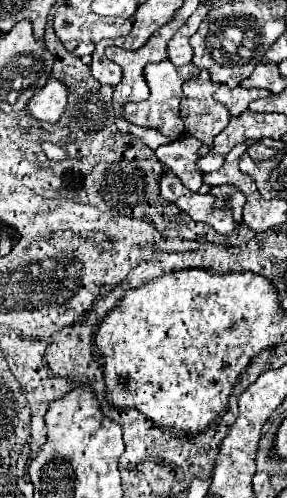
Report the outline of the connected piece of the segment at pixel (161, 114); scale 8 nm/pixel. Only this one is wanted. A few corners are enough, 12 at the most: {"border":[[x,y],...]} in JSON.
{"border":[[149,63],[145,81],[151,95],[127,103],[123,117],[159,129],[175,141],[183,133],[179,67]]}

